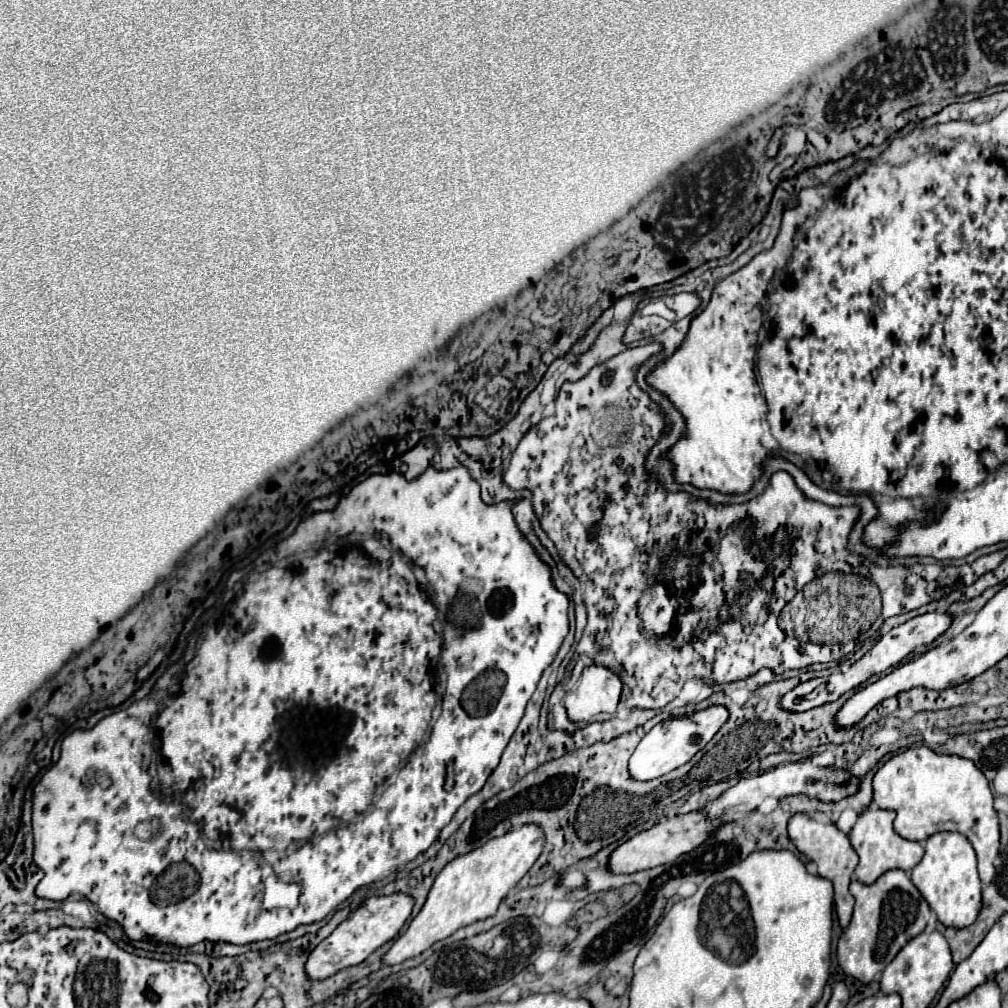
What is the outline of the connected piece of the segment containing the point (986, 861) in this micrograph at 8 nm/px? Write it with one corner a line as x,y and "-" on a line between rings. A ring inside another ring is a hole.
927,746
919,748
907,748
905,752
895,754
889,758
873,776
873,802
879,808
889,808
897,812
897,818
893,822
895,832
907,840
925,840
935,832
943,830
957,830
969,838
977,852
979,862
979,880
983,886
987,886
995,876
993,860
999,852
999,822
997,812
993,808
993,794
989,790
989,782
985,774
967,758
955,756
955,754
937,754
935,750

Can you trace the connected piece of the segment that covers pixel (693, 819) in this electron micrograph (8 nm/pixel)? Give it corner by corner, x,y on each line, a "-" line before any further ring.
689,812
689,814
681,814
677,818
661,820
653,828
643,830
643,832
635,834
633,838
629,838
627,842
619,844
611,852
607,868
609,868
611,874
633,874
633,872
639,872
639,870
655,868
659,864
675,860
677,856
681,856
685,852
691,852
693,848
703,844
709,838
711,832
715,832
715,826
707,824
705,814
701,814
701,812

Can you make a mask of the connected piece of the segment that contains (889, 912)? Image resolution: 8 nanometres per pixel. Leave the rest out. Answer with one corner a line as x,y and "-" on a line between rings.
889,870
873,884
853,880
851,894
855,898
855,910
849,926
837,942
837,962
845,974
869,984
911,938
923,932
929,922
931,908
903,870

